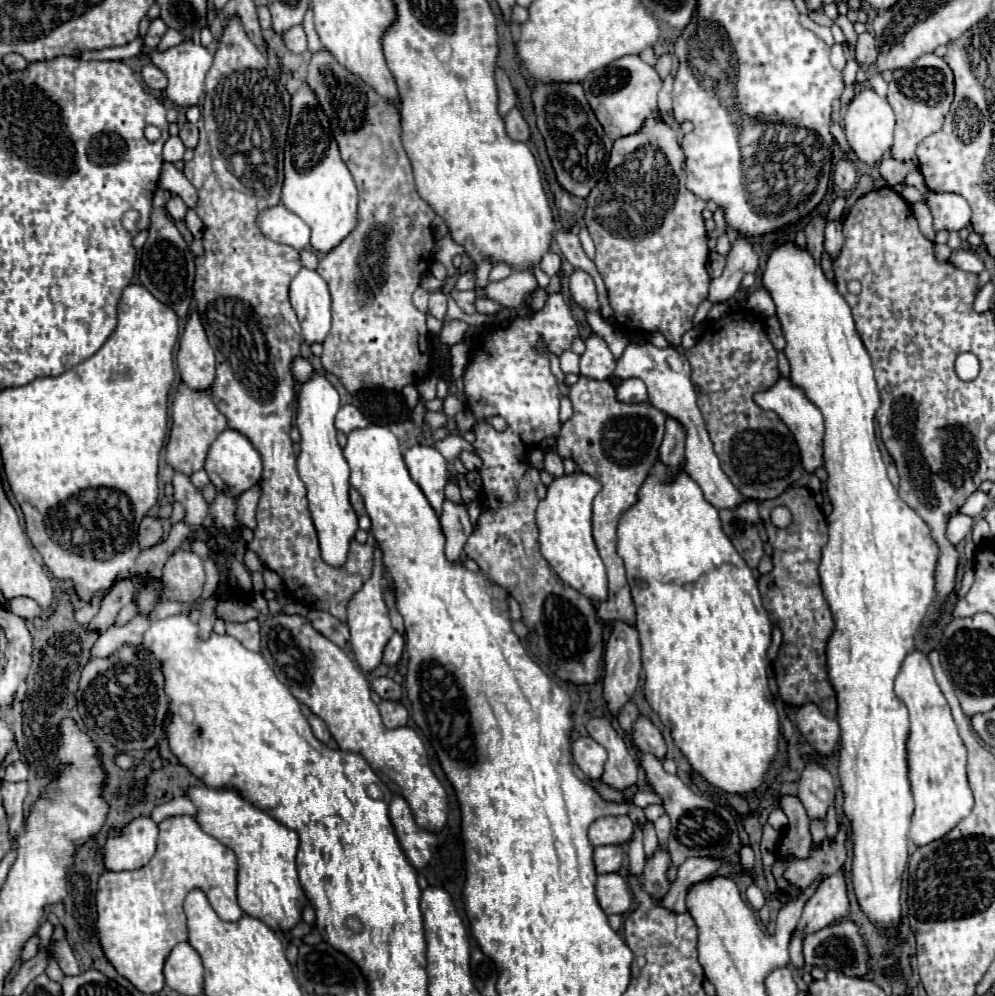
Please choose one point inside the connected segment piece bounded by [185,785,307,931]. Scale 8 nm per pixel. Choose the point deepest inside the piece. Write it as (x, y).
(268, 888)

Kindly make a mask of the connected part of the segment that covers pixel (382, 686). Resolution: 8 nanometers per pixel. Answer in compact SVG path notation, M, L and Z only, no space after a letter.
M375 677L371 679L371 687L373 691L379 693L381 699L391 699L391 701L399 701L401 699L401 685L397 685L391 677Z

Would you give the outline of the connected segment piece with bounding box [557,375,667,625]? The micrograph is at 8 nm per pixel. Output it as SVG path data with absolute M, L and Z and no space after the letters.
M579 375L579 381L569 391L569 399L573 403L573 417L561 427L557 453L563 459L573 459L583 473L597 475L603 485L593 501L593 537L607 567L609 599L597 607L597 615L607 625L617 619L633 625L635 605L631 601L623 559L617 555L617 525L621 515L637 501L637 493L657 461L667 417L651 403L617 401L615 383L611 383L611 379L595 381Z

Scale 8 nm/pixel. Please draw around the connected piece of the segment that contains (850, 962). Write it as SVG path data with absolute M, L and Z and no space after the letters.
M847 919L847 921L835 921L821 931L817 931L813 937L807 937L803 941L803 955L805 963L813 967L829 967L829 969L839 969L847 977L865 977L871 967L869 967L869 949L865 945L865 939L859 933L859 927Z

